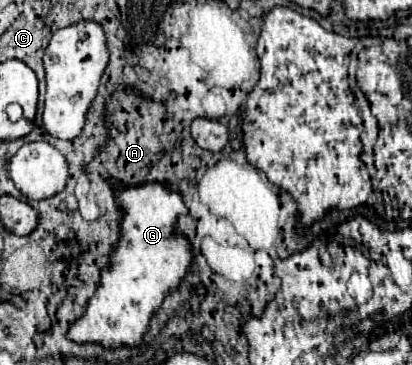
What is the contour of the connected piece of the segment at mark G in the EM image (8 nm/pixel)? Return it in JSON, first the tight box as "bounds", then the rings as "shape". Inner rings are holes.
{"bounds":[67,183,191,347],"shape":[[[145,183],[129,189],[115,189],[125,217],[121,223],[121,239],[113,251],[111,267],[103,269],[101,285],[93,299],[87,303],[87,311],[75,327],[67,333],[77,343],[101,343],[105,347],[141,345],[143,335],[149,329],[149,319],[163,303],[167,291],[181,283],[181,277],[191,263],[191,245],[183,235],[173,231],[175,219],[187,213],[181,195],[169,191],[161,183]]]}

